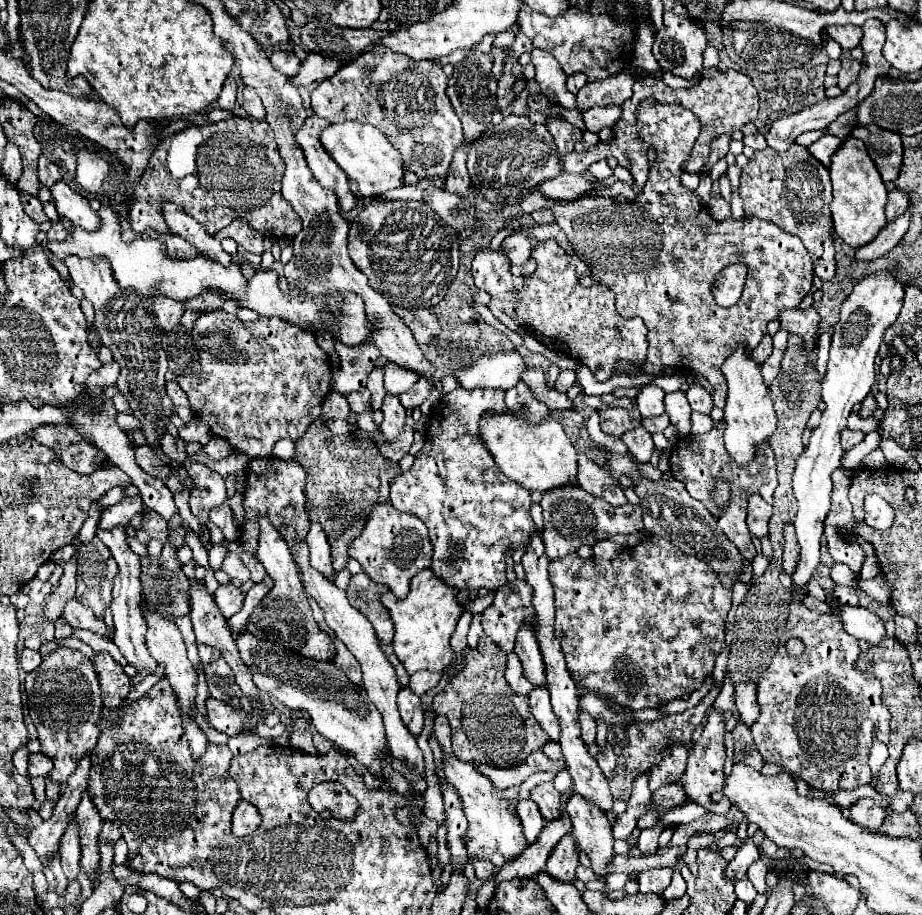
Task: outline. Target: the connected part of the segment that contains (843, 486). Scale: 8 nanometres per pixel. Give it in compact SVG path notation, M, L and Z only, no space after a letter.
M837 469L833 473L833 493L831 493L831 511L825 519L825 543L827 543L827 549L831 553L831 557L837 561L837 563L845 563L849 565L855 573L861 571L861 565L865 561L865 553L861 549L861 545L857 543L859 541L859 523L853 519L853 509L851 509L851 503L849 503L849 487L851 487L851 473L847 469Z

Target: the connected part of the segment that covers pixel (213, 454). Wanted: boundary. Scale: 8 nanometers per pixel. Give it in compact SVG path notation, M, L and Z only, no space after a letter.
M213 437L213 439L203 447L203 451L205 451L211 459L225 459L225 457L233 451L233 447L231 447L225 439Z

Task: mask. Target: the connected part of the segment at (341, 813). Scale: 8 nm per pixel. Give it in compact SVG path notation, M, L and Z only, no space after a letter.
M319 783L309 791L311 807L321 813L329 811L331 817L344 822L354 818L358 809L357 800L341 783Z

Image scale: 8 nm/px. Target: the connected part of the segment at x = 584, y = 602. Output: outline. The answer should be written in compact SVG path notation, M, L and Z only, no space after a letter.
M647 535L639 545L631 549L623 549L615 559L599 559L599 557L589 557L581 559L577 553L569 553L561 559L555 559L549 563L549 581L555 589L555 637L561 643L567 669L575 681L577 687L591 691L595 695L605 695L611 705L623 707L623 709L649 709L649 707L659 707L665 705L671 699L679 699L683 695L689 695L697 691L705 677L713 673L715 669L715 659L721 655L725 649L725 617L731 609L731 589L723 587L719 581L719 575L709 569L709 561L701 561L701 557L689 557L681 545L673 545L673 541L665 541L665 537L657 535Z

